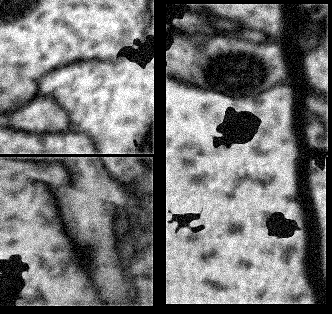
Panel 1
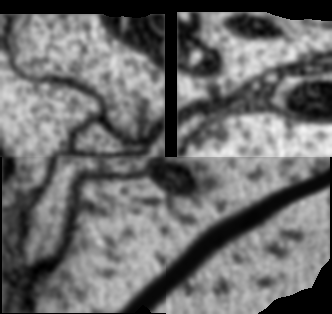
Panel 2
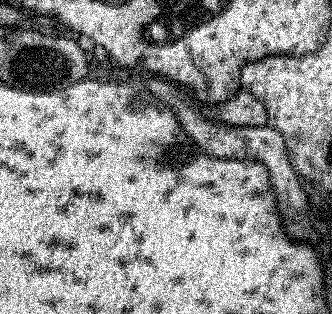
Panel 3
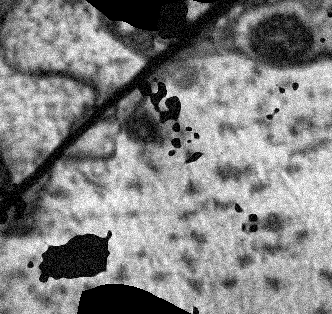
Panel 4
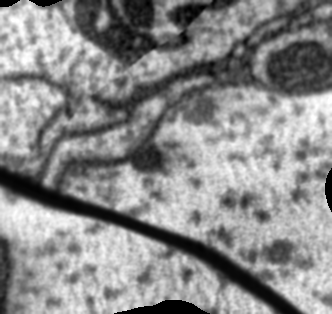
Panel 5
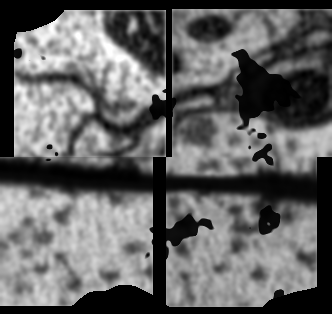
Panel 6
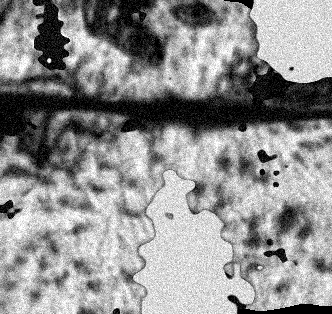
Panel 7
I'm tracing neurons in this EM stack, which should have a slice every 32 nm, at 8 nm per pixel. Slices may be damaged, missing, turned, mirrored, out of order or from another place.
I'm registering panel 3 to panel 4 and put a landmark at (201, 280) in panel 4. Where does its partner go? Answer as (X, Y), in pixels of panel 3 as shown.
(123, 305)

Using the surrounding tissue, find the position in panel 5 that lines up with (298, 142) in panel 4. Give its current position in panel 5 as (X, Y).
(307, 168)

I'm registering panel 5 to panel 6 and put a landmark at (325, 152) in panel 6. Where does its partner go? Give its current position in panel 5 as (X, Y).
(329, 114)

